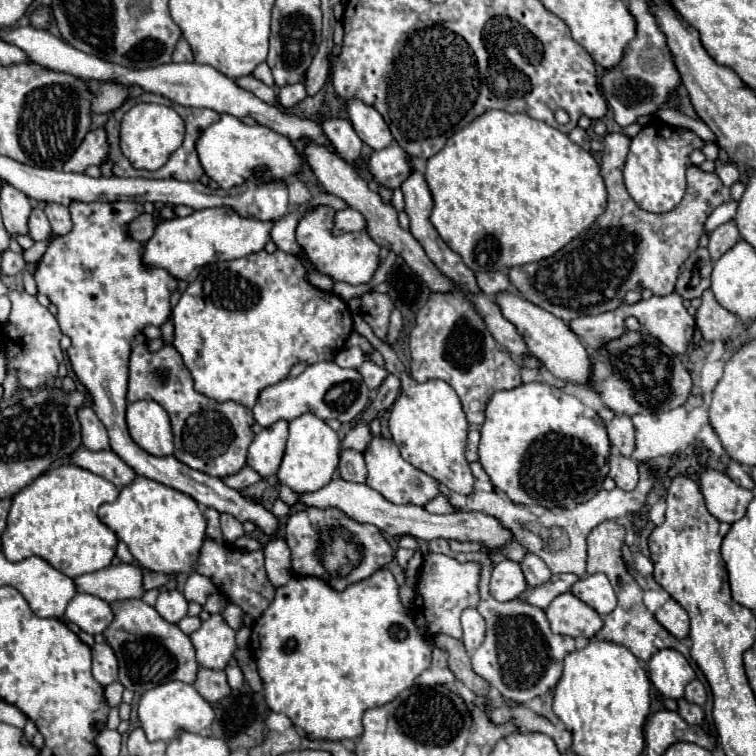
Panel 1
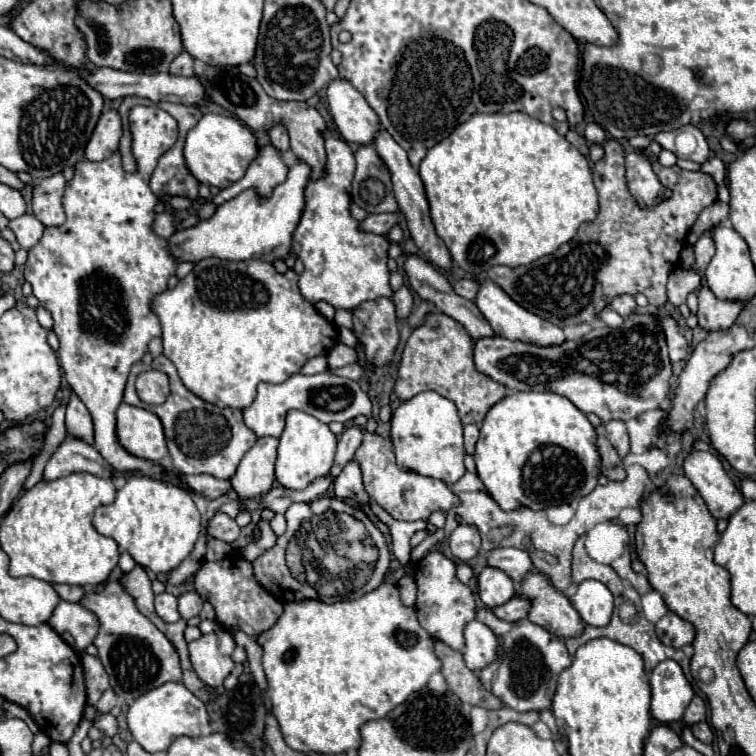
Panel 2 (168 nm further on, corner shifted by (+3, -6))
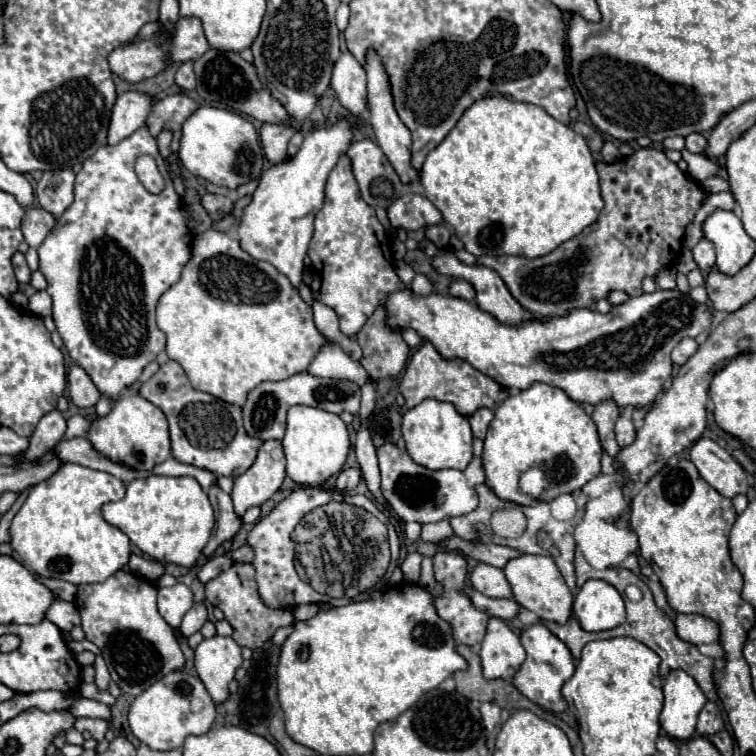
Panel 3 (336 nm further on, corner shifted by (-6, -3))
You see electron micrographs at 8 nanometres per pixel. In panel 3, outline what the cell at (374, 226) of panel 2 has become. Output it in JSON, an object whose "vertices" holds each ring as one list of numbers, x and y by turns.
{"vertices":[[406,193,392,207,388,207,388,219,392,227,400,227,406,231,418,231,428,225,444,225,442,213,418,193]]}

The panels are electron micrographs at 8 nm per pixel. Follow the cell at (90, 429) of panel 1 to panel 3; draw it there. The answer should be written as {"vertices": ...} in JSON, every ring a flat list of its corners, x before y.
{"vertices":[[72,365,68,371,68,393,76,407,90,409,100,399,100,391,80,365]]}

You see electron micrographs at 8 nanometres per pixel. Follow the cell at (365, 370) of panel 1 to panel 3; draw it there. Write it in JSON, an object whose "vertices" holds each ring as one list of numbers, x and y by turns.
{"vertices":[[324,343,306,371,316,377,354,381,358,385,364,385,368,381,368,373,364,371,364,367,348,353,344,353,342,347,336,343]]}

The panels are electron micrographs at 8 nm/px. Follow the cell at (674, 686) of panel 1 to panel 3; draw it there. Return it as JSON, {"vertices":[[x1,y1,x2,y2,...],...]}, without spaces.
{"vertices":[[676,669,664,679,664,709,660,713,660,725,668,737,686,741,696,733,698,713,706,703,706,695,700,691,696,681]]}

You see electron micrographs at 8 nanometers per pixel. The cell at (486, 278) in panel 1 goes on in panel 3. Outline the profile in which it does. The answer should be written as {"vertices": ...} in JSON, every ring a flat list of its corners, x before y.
{"vertices":[[454,279,450,283,448,291,450,291,452,297,460,297,460,299,466,299,466,301,474,301,474,297,476,297,474,287,468,281,464,281,464,279]]}

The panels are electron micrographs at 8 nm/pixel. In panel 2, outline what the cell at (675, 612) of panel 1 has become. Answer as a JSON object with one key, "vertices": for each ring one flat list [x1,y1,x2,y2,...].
{"vertices":[[667,612,657,624,655,624,655,632,659,636,659,640,665,646,673,646,673,648,681,648,685,644,691,644,695,638,695,630,693,624,679,618,675,612]]}

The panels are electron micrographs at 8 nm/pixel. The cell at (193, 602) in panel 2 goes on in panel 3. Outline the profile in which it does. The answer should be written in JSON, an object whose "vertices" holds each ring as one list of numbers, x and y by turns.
{"vertices":[[194,603,192,609,190,609,190,611,184,615,184,619,182,619,180,633,182,633,184,637,194,635,196,631,202,629,202,625,206,623,206,619,208,619,208,615,206,615,206,607,204,607,202,603]]}

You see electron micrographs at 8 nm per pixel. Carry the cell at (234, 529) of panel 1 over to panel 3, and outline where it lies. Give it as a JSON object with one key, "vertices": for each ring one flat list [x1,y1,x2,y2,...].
{"vertices":[[212,485,208,489,208,497,210,497,210,503,214,507,214,515,216,515,216,525,212,529,212,535,210,535,210,541,204,549,204,555,210,557,214,555,214,551,228,539,234,537,234,533,240,529,240,517,234,513,234,507,232,507,232,499,228,493,224,493,218,485]]}

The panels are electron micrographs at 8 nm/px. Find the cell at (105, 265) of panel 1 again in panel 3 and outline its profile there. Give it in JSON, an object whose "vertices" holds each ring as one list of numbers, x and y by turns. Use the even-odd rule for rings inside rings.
{"vertices":[[140,127,136,129,130,137,122,139,120,143,116,145,102,145,92,157,88,157,82,165,82,171,76,175,76,185,74,185,74,201,72,205,64,211,64,215,58,217,54,229,48,233,48,237,44,239,44,243,38,247,38,255,40,255,40,271,42,275,46,277,48,281,48,295,52,297,52,317,54,317,54,323,56,323,56,329,60,333,60,337,64,339,64,345,72,357,72,361,76,361,82,369,86,369,86,373,90,375,90,379,94,381,94,385,98,387,98,391,102,395,108,395,110,399,118,401,120,393,124,389,128,389,142,373,142,369,156,359,156,355,164,349,166,345,166,337,164,333,158,329,156,325,156,319,154,319,154,311,156,311,156,303,160,299,160,295,172,287,172,283,176,283,180,279,180,273,182,273,182,267,188,263,190,259,190,247,192,247,192,239,194,239,194,233,190,231,188,227,188,221,190,221,190,215,182,203,182,199,178,197,178,193,174,191,174,185,172,185,172,179,166,171,166,165,158,153,158,147,156,147,156,139,148,133,148,127],[140,155,152,155,166,179,166,189,158,195,152,195,144,189,144,185,138,181,136,173,134,173,134,163]]}

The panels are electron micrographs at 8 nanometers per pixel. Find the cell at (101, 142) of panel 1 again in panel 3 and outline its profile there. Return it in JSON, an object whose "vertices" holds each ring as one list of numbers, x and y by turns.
{"vertices":[[142,91,122,93,112,109,108,143,116,145,128,135,132,135,136,129,140,129,146,123,150,107,152,107,152,97,148,93]]}

